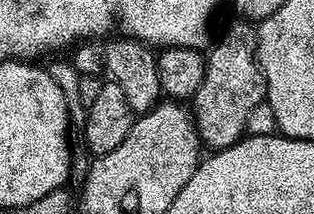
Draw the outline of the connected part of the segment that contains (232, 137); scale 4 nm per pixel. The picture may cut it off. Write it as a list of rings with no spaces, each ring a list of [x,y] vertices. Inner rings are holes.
[[[236,20],[218,38],[211,43],[206,54],[206,76],[202,80],[202,88],[198,88],[196,97],[190,102],[201,143],[212,152],[225,150],[245,137],[247,114],[266,98],[264,73],[260,70],[260,61],[256,59],[256,30],[253,23]]]

